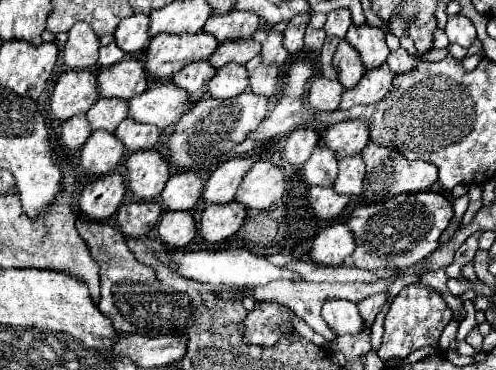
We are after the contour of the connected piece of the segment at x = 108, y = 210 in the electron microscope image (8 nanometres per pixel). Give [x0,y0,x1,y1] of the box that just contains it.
[79,173,125,221]

